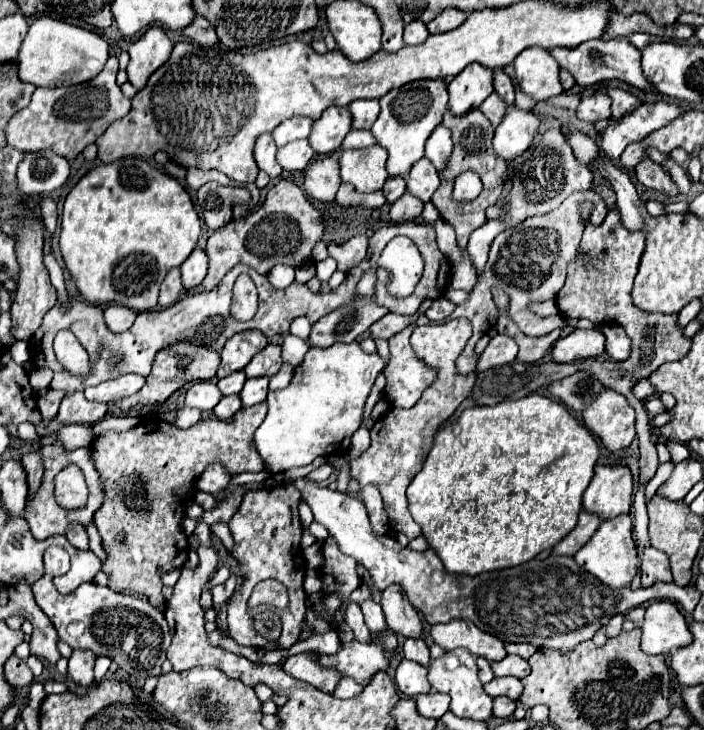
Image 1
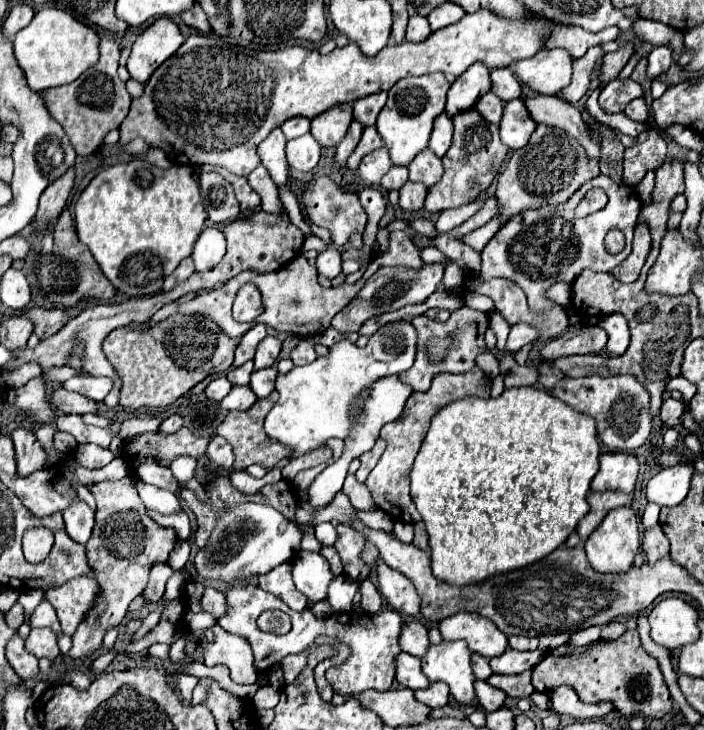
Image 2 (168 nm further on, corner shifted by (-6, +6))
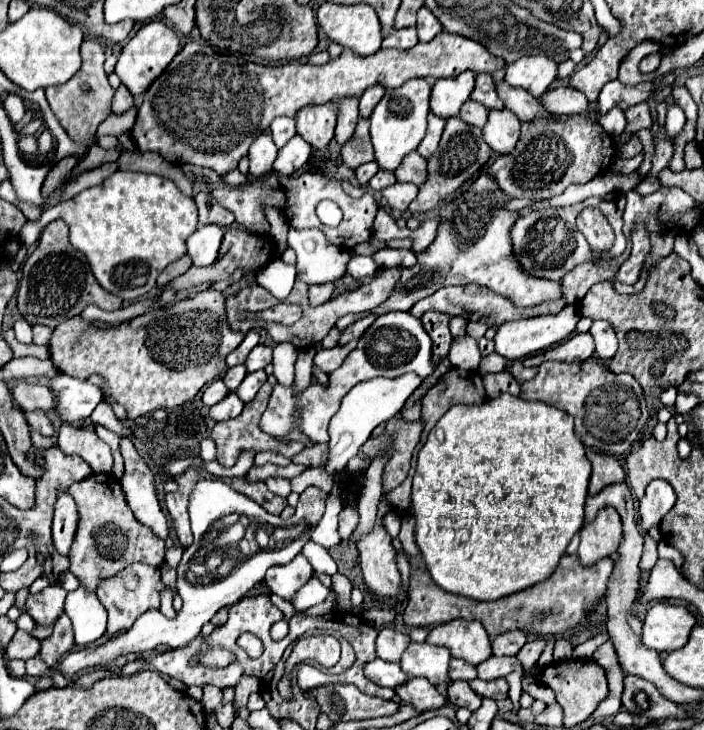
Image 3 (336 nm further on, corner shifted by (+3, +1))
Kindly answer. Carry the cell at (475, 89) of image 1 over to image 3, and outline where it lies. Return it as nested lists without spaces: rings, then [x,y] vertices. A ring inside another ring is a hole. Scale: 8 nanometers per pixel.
[[[465,71],[451,79],[439,79],[431,93],[431,111],[443,119],[459,115],[461,105],[469,99],[475,87],[475,73]]]

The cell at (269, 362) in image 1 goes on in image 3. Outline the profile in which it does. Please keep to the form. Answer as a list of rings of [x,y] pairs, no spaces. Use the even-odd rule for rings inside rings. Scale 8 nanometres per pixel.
[[[257,345],[249,353],[245,367],[247,367],[249,373],[253,373],[253,371],[259,371],[259,369],[265,369],[269,361],[271,361],[271,347],[269,345]]]

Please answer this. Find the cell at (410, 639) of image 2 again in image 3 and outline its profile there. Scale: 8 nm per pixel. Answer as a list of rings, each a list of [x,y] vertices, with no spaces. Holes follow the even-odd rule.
[[[385,627],[379,631],[379,637],[377,637],[377,655],[381,659],[397,663],[401,659],[403,651],[409,647],[409,643],[411,643],[409,635],[395,631],[391,627]]]

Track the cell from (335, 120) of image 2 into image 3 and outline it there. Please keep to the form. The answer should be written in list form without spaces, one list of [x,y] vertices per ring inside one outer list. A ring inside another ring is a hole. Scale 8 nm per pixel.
[[[339,101],[303,107],[295,117],[297,133],[313,149],[325,149],[329,145],[329,141],[333,139],[337,113],[339,113]]]

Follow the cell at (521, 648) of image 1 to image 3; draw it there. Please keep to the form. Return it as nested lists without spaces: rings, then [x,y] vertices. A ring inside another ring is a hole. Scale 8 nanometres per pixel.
[[[507,631],[493,641],[493,655],[517,655],[525,643],[527,643],[525,633]]]

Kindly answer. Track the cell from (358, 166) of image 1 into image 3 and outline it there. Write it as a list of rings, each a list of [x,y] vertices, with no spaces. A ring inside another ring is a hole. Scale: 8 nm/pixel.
[[[371,161],[371,163],[363,163],[363,165],[359,165],[359,167],[355,169],[355,177],[357,177],[357,181],[365,187],[365,185],[369,183],[369,179],[371,179],[377,171],[379,171],[379,165],[377,165],[375,161]]]

